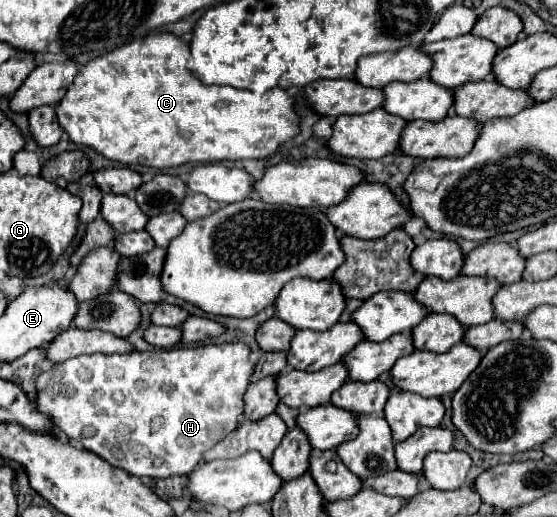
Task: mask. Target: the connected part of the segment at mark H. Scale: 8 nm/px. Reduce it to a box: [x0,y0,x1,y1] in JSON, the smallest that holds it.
[37,342,255,478]

